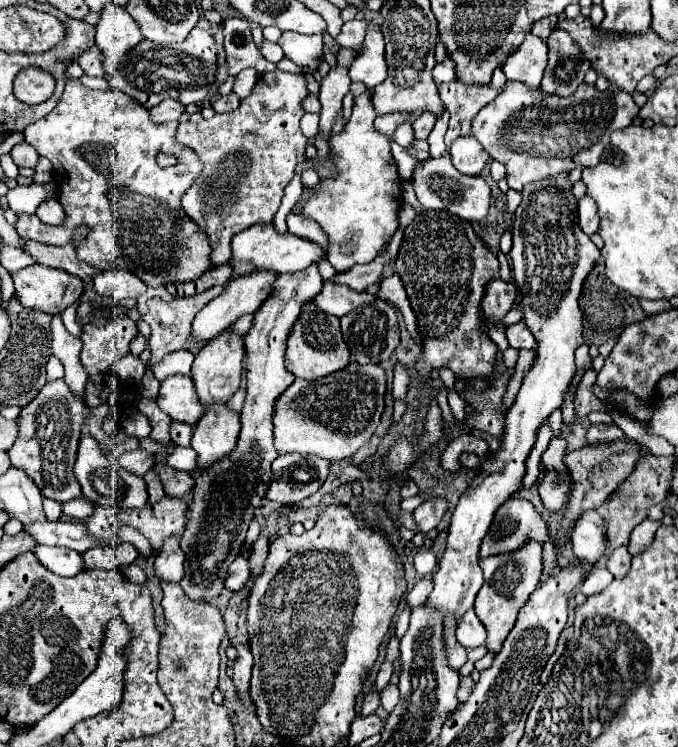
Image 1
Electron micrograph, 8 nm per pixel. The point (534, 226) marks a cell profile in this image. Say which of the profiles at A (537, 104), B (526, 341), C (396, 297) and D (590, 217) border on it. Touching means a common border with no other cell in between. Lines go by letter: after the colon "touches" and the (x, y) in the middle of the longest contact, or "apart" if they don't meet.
A: touches (543, 178)
B: touches (531, 332)
C: apart
D: touches (578, 220)

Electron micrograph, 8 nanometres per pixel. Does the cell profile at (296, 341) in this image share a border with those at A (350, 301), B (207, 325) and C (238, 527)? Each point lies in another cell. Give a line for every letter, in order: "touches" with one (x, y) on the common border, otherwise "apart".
A: touches (328, 313)
B: apart
C: touches (286, 347)

